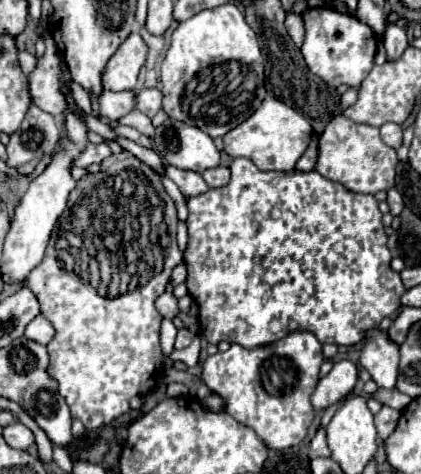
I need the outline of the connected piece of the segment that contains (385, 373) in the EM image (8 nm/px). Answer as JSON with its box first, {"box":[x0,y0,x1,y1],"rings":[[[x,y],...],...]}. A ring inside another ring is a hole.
{"box":[360,329,400,389],"rings":[[[368,329],[364,333],[364,345],[360,349],[360,365],[372,375],[378,387],[394,389],[398,375],[400,347],[388,339],[382,329]]]}

